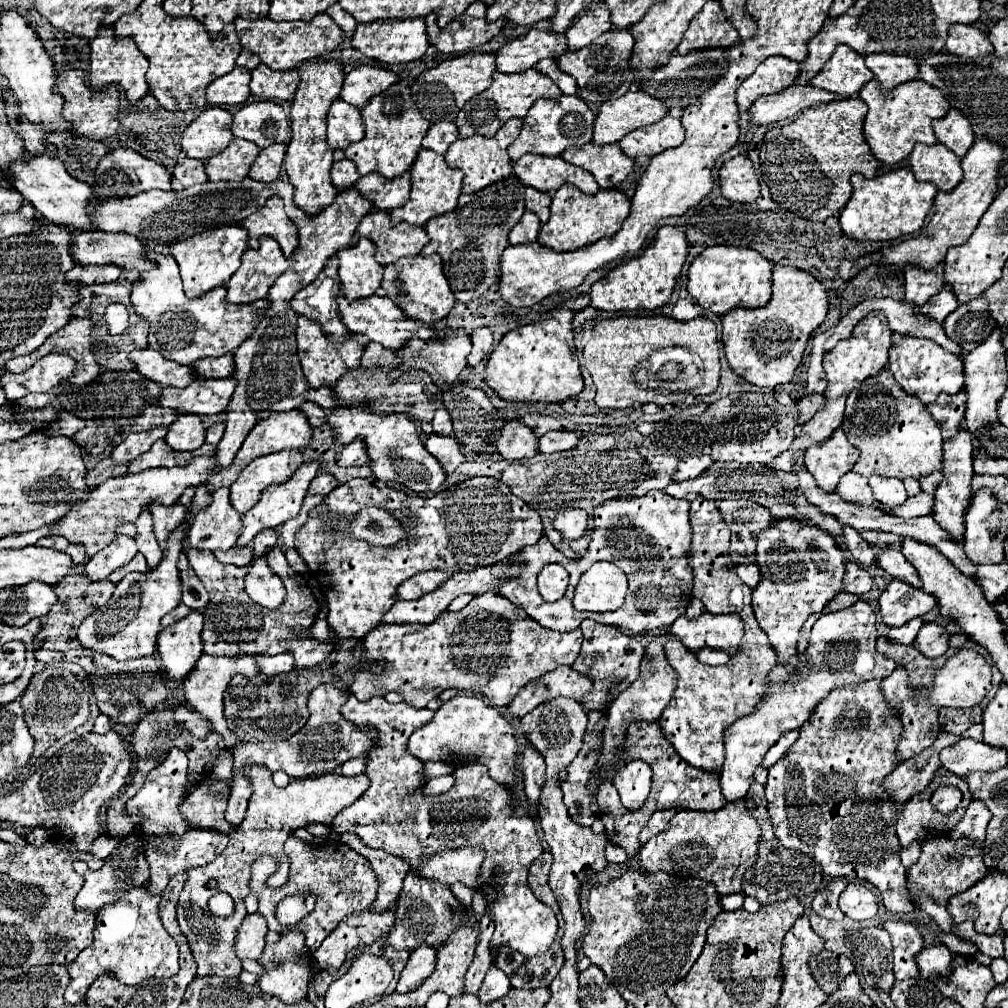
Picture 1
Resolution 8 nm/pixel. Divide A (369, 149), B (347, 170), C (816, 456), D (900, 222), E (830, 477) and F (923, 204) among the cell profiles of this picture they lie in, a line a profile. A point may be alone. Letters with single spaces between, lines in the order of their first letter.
A
B
C E
D F

